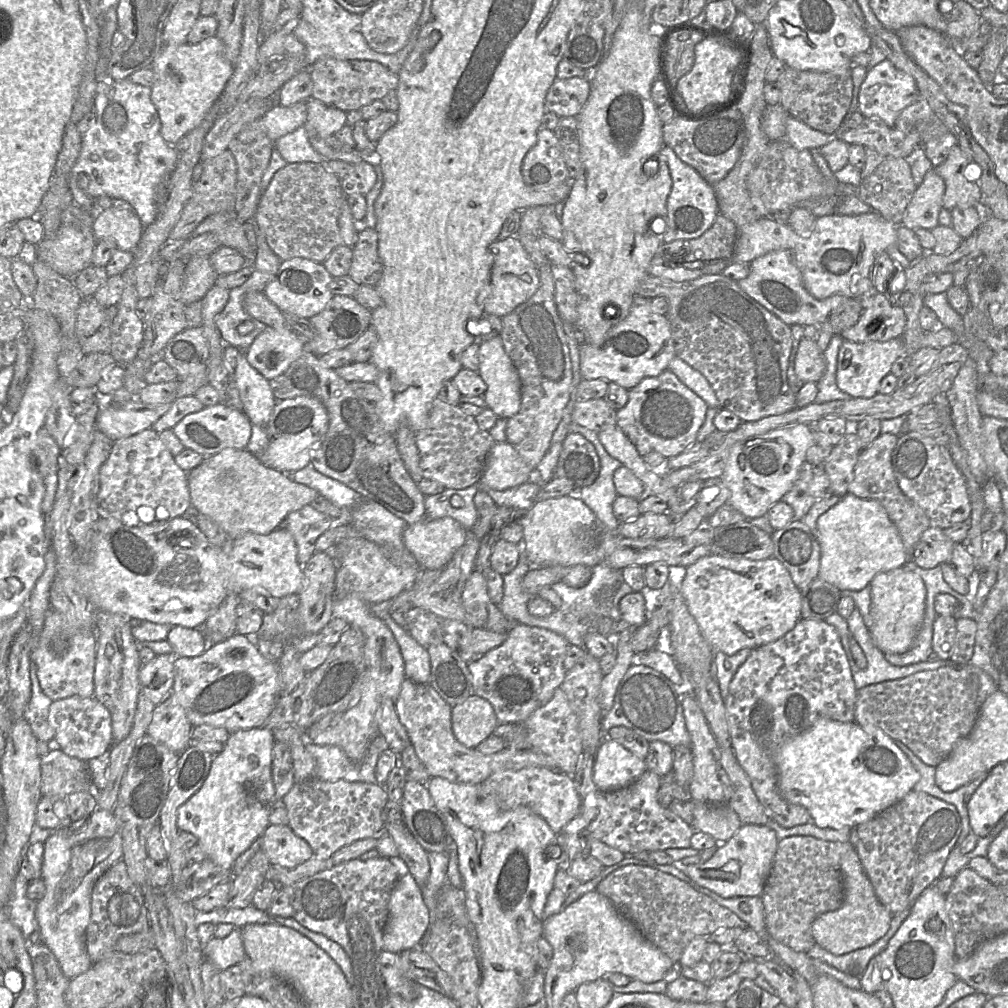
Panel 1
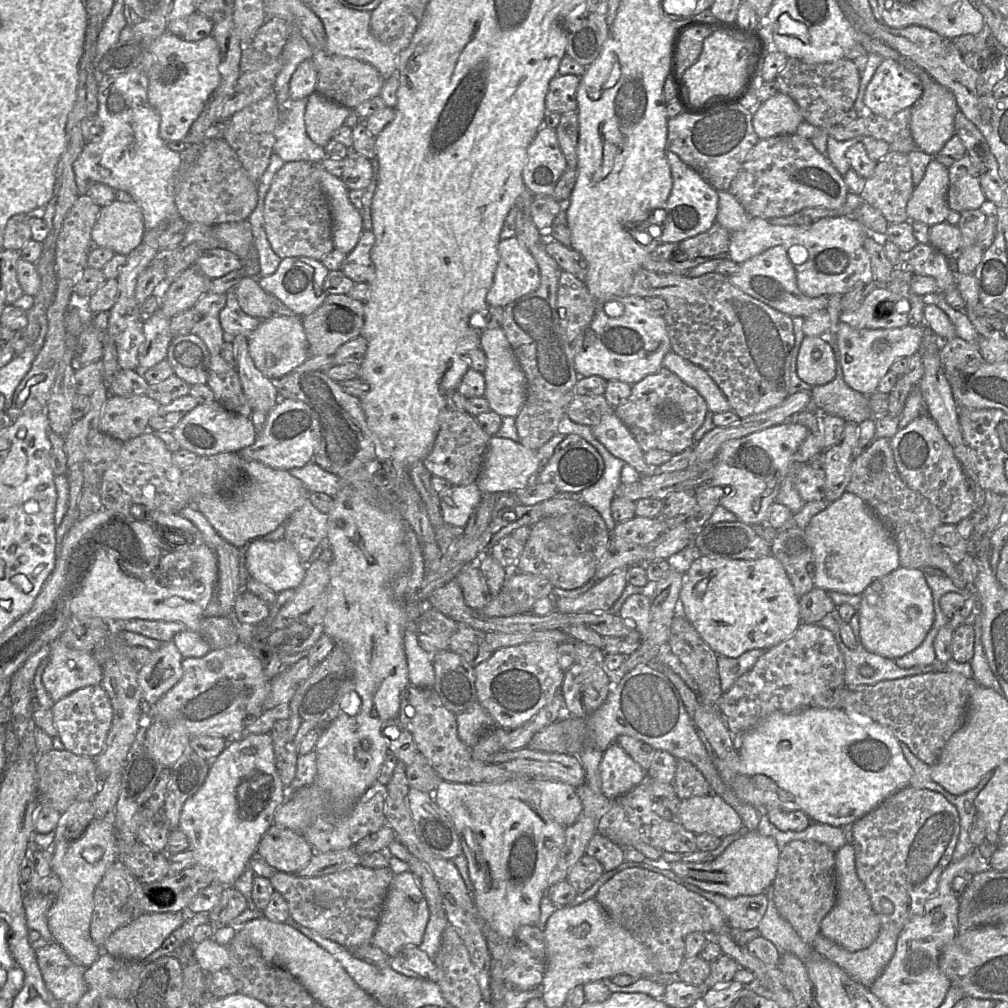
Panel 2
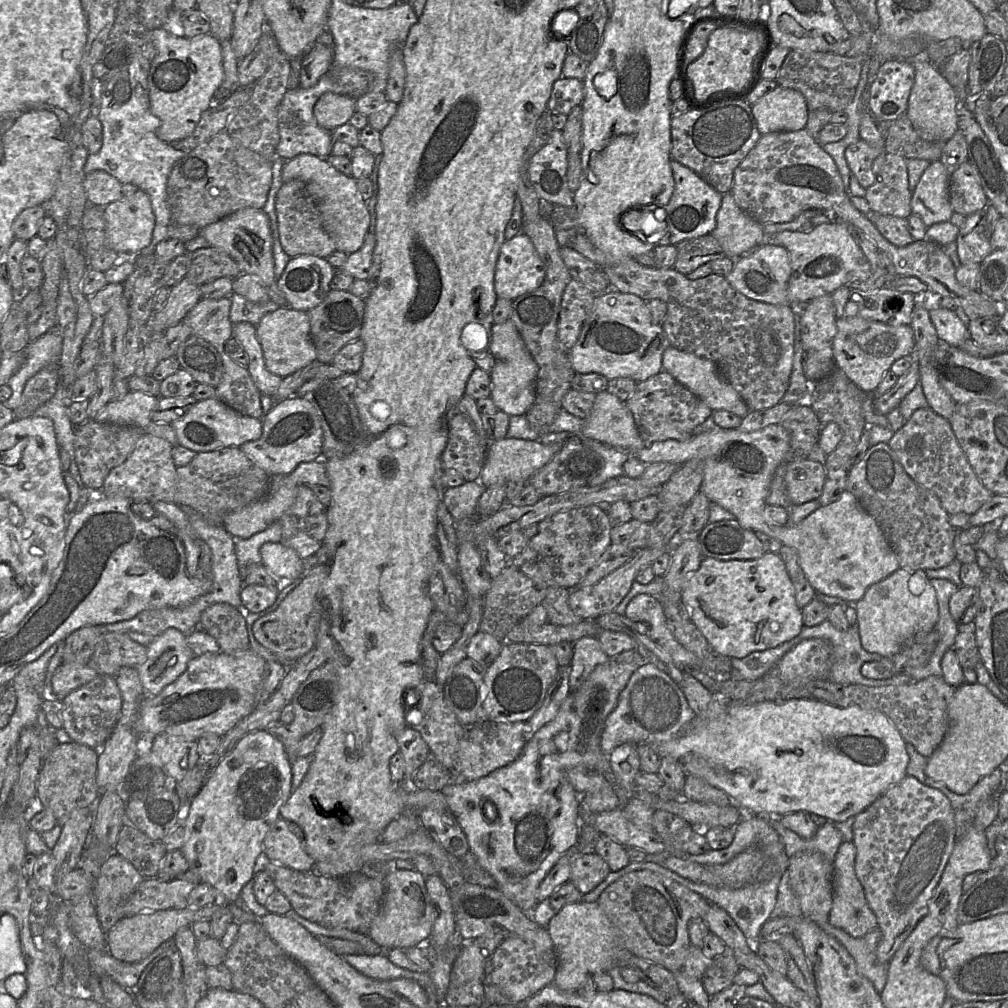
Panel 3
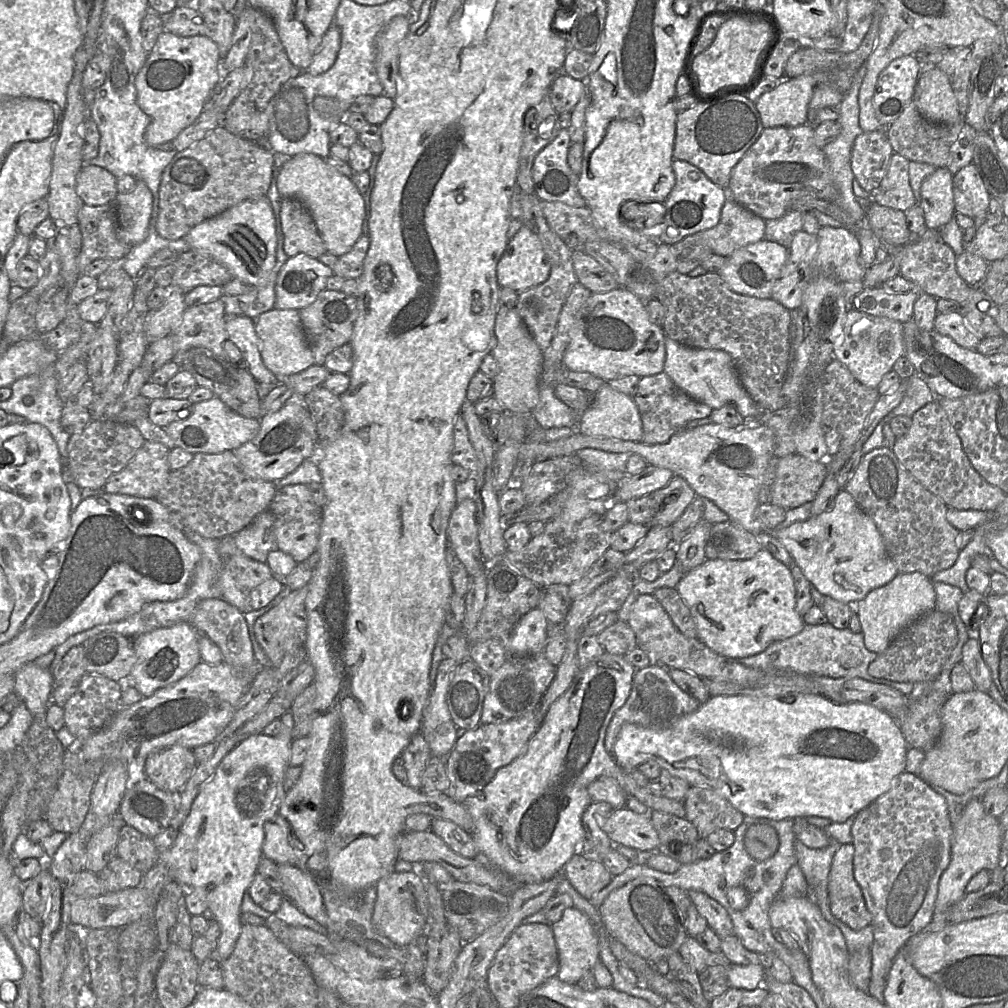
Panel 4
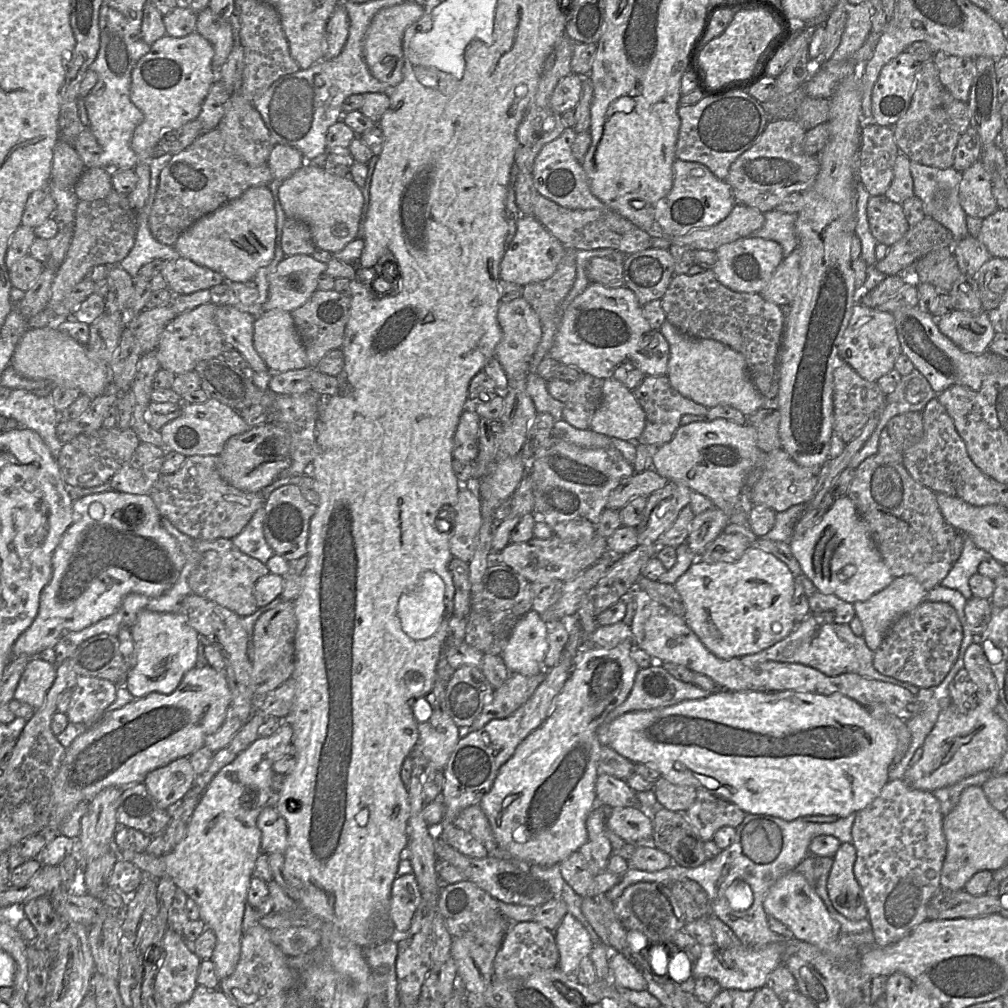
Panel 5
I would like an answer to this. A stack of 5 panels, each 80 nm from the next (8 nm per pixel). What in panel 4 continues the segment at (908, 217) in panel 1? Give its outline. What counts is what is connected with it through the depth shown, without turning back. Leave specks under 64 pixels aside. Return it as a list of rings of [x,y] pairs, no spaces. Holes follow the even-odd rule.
[[[937,167],[922,183],[918,204],[924,212],[926,228],[941,229],[955,216],[953,174]]]

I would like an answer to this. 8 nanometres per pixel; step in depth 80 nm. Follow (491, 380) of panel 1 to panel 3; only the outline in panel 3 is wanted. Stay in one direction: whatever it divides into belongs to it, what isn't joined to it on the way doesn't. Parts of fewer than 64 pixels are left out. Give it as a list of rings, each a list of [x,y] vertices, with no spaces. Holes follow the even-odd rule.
[[[510,318],[501,324],[493,324],[488,352],[495,359],[494,368],[490,373],[490,398],[499,411],[510,417],[525,415],[535,402],[539,368]]]

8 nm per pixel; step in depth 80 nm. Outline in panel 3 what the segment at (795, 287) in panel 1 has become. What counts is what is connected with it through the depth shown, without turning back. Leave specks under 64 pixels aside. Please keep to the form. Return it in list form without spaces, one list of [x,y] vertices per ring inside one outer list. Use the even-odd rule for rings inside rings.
[[[764,244],[751,252],[734,259],[734,267],[727,275],[728,283],[739,293],[749,299],[791,308],[788,297],[788,282],[792,273],[788,250],[783,246]]]

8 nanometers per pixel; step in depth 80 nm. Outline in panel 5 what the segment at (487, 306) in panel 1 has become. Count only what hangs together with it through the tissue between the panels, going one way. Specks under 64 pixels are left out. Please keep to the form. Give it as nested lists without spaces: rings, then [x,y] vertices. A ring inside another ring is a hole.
[[[521,216],[516,222],[516,233],[501,260],[499,277],[520,286],[546,280],[556,271],[565,250],[564,245],[535,217]]]

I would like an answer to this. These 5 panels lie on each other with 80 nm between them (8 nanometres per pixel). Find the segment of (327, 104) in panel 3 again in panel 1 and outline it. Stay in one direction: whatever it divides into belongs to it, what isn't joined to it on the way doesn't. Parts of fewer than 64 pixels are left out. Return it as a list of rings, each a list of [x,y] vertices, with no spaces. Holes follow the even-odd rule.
[[[310,97],[306,100],[307,120],[304,124],[308,139],[312,147],[323,156],[326,161],[340,159],[352,165],[365,159],[357,150],[335,151],[330,148],[326,139],[346,125],[347,113],[343,110],[328,106]]]

